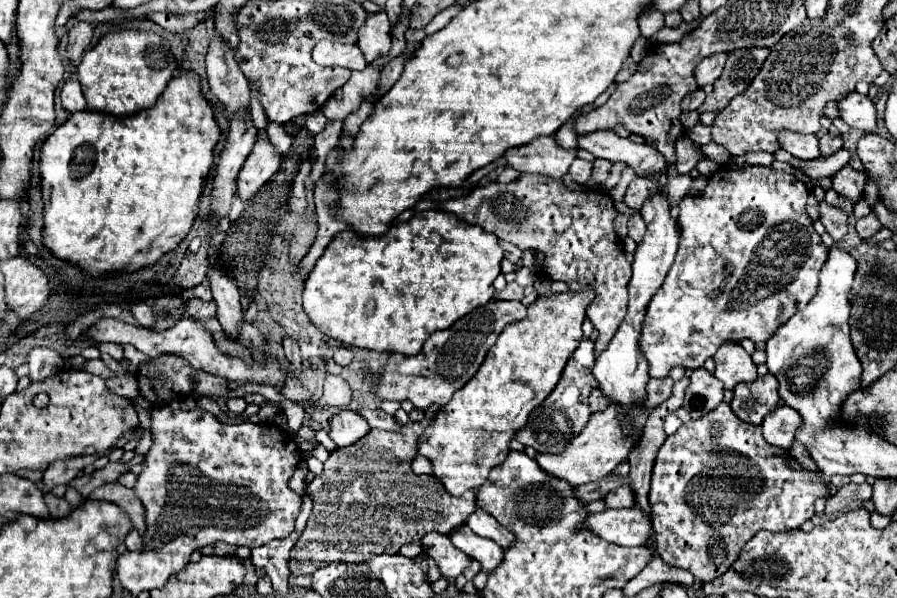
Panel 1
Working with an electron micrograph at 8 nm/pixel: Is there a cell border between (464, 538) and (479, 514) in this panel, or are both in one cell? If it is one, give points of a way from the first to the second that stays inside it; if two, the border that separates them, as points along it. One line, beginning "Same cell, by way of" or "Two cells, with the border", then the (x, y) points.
Two cells, with the border (467, 524), (474, 533), (493, 539), (503, 548)

